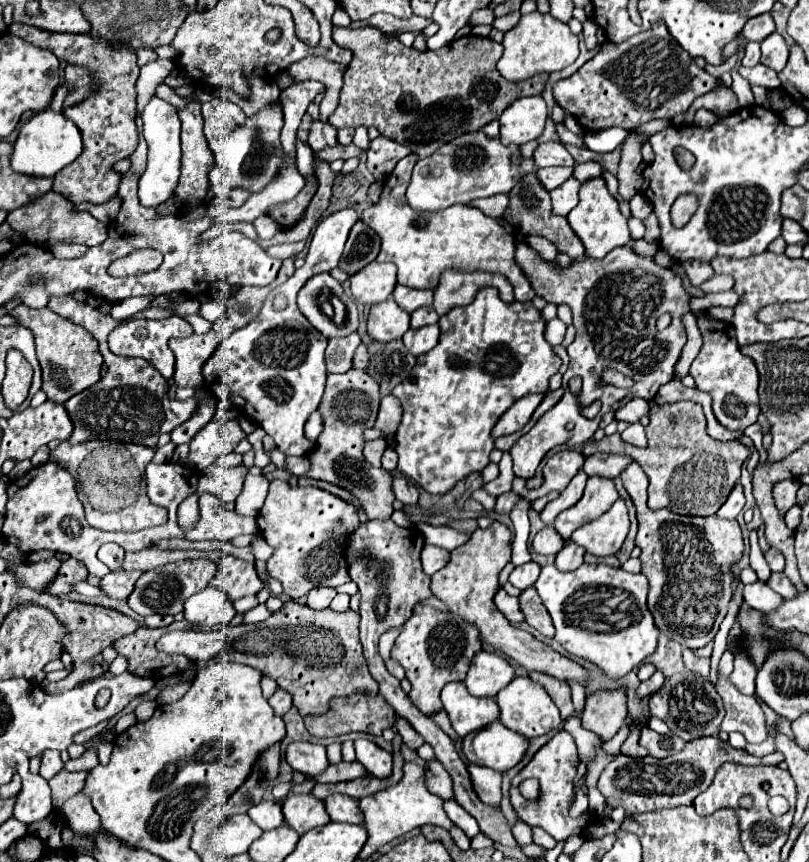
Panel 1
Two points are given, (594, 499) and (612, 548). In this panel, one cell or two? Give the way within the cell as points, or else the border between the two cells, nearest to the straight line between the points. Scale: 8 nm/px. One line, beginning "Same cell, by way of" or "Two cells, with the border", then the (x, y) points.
Two cells, with the border (570, 540), (573, 531), (601, 517), (620, 498)

